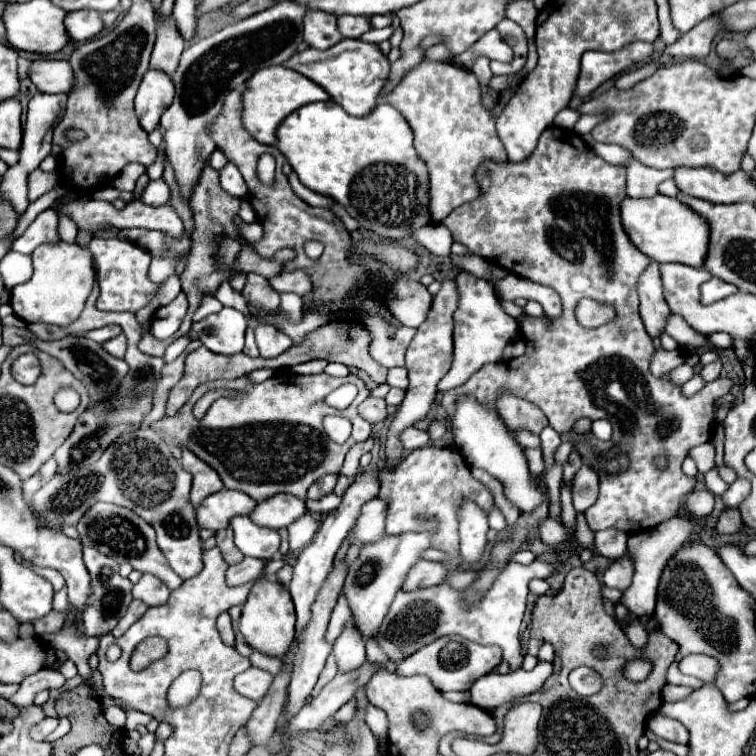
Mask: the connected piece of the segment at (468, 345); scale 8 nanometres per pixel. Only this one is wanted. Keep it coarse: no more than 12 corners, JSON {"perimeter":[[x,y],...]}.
{"perimeter":[[456,277],[454,361],[442,393],[500,361],[518,335],[484,279]]}

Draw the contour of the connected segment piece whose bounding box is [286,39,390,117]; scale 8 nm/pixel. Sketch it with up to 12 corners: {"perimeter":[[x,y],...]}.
{"perimeter":[[342,39],[286,65],[364,117],[390,69],[378,45]]}

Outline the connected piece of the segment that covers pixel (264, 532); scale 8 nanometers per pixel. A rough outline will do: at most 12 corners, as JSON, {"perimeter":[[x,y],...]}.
{"perimeter":[[246,515],[230,521],[234,543],[246,557],[272,559],[280,547],[274,529]]}

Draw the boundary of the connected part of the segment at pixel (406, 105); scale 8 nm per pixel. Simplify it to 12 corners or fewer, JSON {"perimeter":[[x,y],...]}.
{"perimeter":[[412,69],[386,101],[428,165],[428,213],[478,197],[504,161],[474,73]]}

